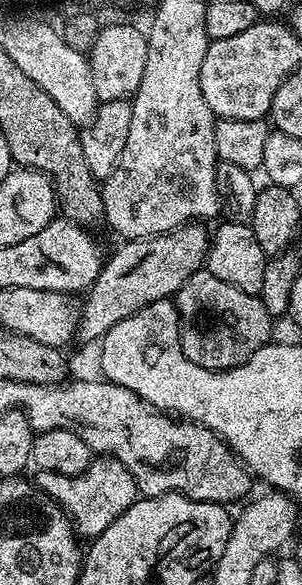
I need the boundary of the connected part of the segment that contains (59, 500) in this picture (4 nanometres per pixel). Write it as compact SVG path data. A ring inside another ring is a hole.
M103 455L93 456L90 467L78 475L58 475L54 471L39 470L34 484L47 497L52 498L68 514L77 534L91 539L102 535L118 515L122 515L138 500L138 490L134 475L118 459Z

